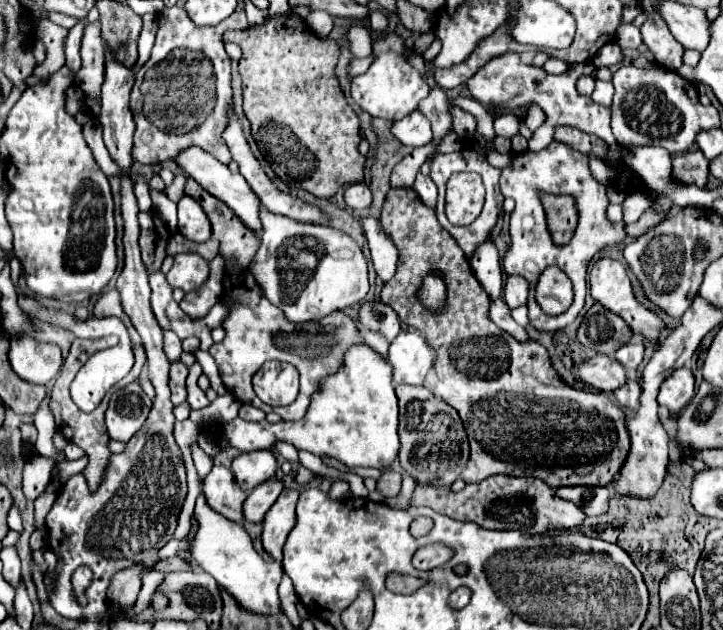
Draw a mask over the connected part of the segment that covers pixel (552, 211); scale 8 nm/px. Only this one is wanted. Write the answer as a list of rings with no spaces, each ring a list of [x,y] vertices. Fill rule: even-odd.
[[[541,191],[539,197],[545,207],[547,229],[553,237],[553,243],[555,245],[569,243],[579,221],[579,211],[577,211],[574,198],[566,194],[552,195],[545,191]]]

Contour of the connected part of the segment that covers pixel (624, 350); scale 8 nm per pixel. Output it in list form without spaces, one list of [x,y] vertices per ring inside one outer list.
[[[627,343],[623,345],[617,353],[615,359],[627,369],[627,371],[635,371],[643,359],[643,343]]]

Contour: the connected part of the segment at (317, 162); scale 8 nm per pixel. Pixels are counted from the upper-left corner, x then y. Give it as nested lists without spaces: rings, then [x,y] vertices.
[[[295,13],[269,17],[265,23],[243,31],[227,31],[223,33],[223,41],[233,41],[243,51],[239,61],[243,110],[251,123],[251,135],[277,179],[287,187],[297,183],[301,189],[321,199],[333,197],[345,185],[363,183],[365,157],[359,153],[359,117],[347,103],[335,77],[335,65],[339,59],[337,41],[317,37]]]

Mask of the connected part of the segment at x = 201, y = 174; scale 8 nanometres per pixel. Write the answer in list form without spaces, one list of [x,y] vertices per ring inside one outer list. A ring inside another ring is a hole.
[[[189,147],[181,153],[177,153],[177,157],[173,159],[177,163],[177,167],[193,177],[203,189],[207,189],[211,195],[215,195],[217,199],[221,199],[223,203],[227,203],[239,217],[241,221],[253,229],[255,233],[261,233],[261,221],[259,221],[259,199],[255,197],[255,193],[251,193],[251,187],[247,185],[247,181],[243,181],[243,175],[241,173],[231,173],[227,165],[223,165],[221,161],[217,161],[215,157],[211,157],[211,153],[203,151],[201,147]]]

